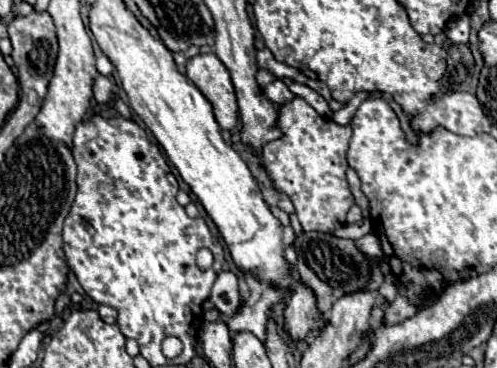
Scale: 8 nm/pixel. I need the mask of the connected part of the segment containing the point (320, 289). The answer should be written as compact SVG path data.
M316 231L302 233L300 237L296 237L296 253L298 253L296 271L300 275L300 283L314 291L320 315L330 311L330 307L342 295L350 295L350 293L366 289L370 283L370 275L372 275L374 265L384 275L392 275L390 265L388 265L384 255L380 255L380 257L364 255L352 239L338 239L338 237L332 237L328 233L316 233Z

